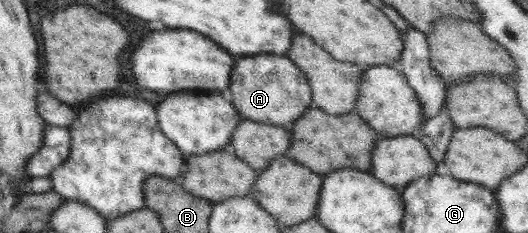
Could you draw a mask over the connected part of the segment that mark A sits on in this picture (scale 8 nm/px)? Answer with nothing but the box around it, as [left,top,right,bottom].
[230,54,312,127]

